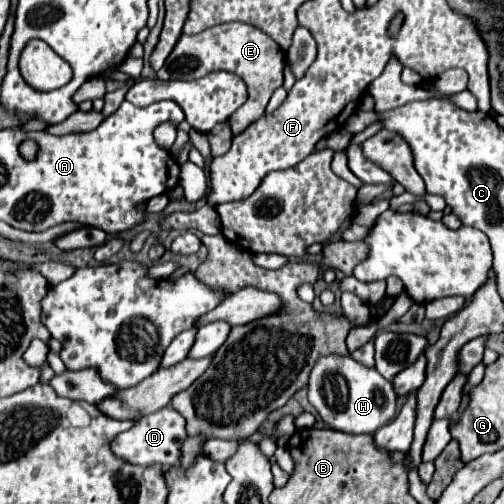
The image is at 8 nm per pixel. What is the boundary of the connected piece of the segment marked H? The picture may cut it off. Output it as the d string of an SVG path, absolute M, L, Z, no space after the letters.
M325 355L315 361L309 383L307 399L317 409L321 419L329 427L345 433L375 433L379 427L395 417L395 395L391 395L391 383L377 373L375 367L357 363L351 355Z

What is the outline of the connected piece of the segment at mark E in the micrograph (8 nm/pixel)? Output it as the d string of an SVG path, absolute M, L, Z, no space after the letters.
M223 23L205 29L203 33L197 35L183 35L175 49L171 51L171 55L167 57L165 65L157 71L157 77L191 81L201 79L213 71L229 71L239 75L249 89L249 99L237 109L237 113L233 113L233 117L229 117L231 131L233 135L237 135L265 113L265 107L273 91L283 85L283 65L285 65L283 49L261 29L247 23Z

